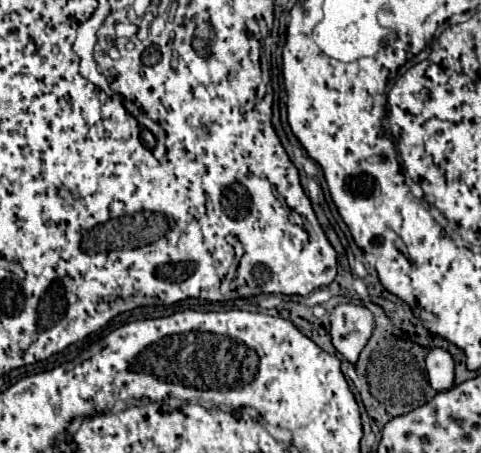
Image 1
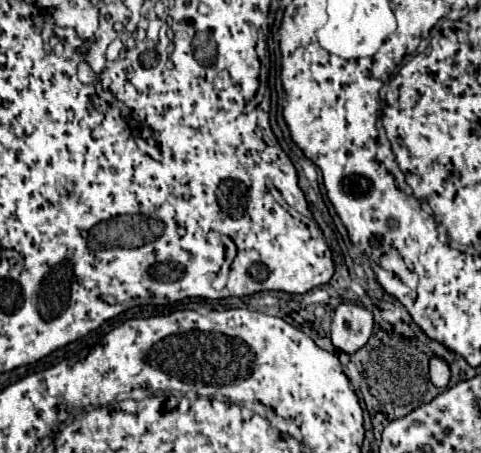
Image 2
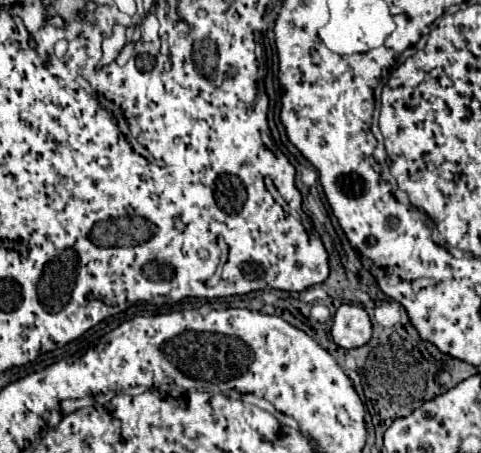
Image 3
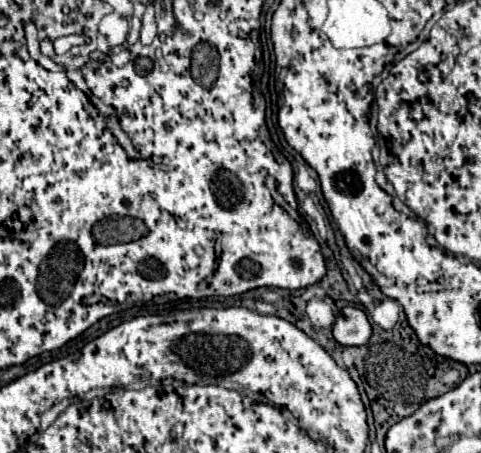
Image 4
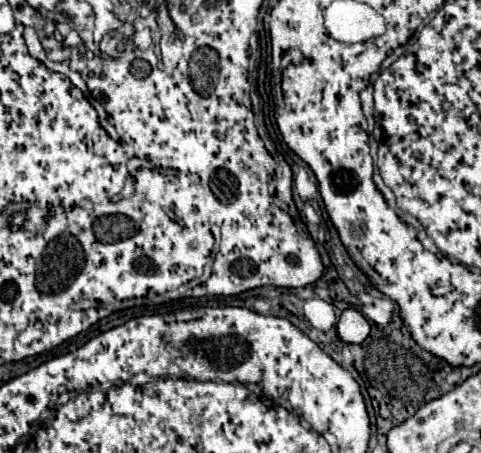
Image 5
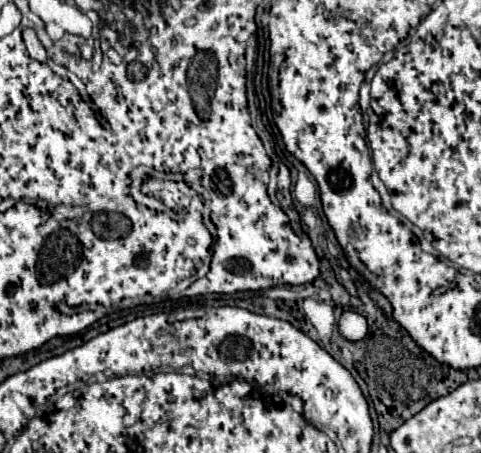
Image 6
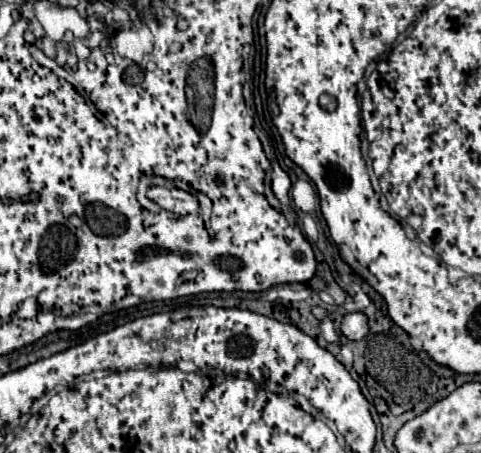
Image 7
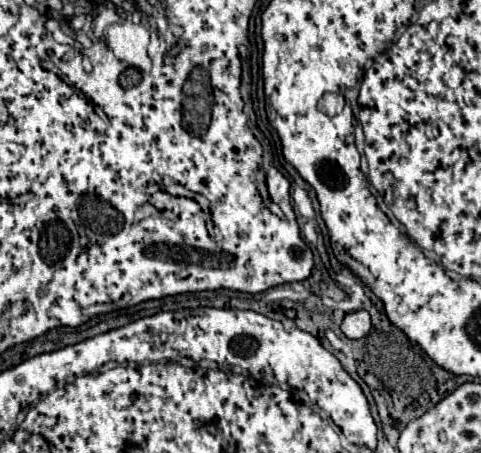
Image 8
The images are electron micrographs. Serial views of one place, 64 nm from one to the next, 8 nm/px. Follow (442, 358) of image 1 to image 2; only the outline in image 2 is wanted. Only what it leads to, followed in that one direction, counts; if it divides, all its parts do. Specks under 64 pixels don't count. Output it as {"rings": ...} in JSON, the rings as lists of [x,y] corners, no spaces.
{"rings":[[[432,360],[430,362],[430,378],[432,384],[438,388],[446,388],[450,382],[450,368],[444,360]]]}

